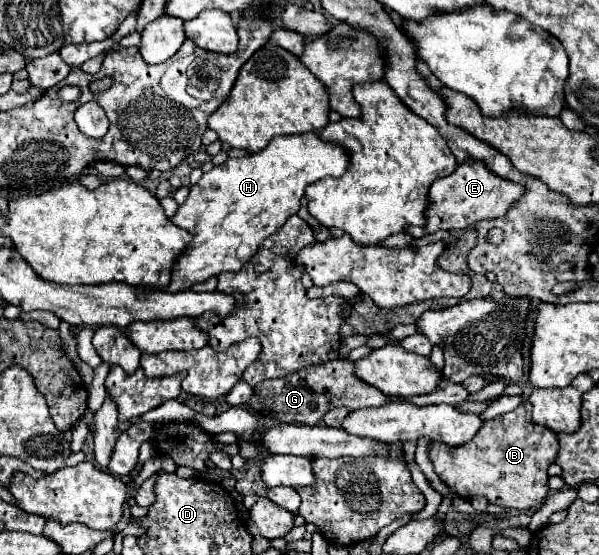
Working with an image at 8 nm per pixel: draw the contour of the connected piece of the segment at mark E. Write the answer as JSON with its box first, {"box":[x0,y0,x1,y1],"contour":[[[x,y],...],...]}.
{"box":[428,161,524,233],"contour":[[[466,161],[456,167],[448,177],[440,177],[430,187],[432,205],[428,207],[428,229],[434,233],[438,229],[466,229],[482,219],[504,217],[508,207],[512,207],[520,197],[524,197],[524,187],[514,181],[504,181],[504,177],[496,177],[484,161]]]}

